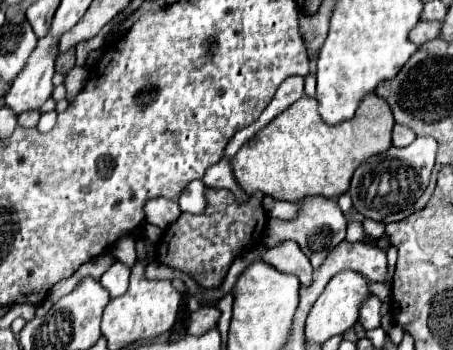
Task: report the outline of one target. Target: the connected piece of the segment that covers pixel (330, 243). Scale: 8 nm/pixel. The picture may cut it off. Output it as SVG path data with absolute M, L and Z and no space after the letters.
M305 197L299 201L301 209L297 213L295 219L289 219L289 221L283 221L283 219L269 219L267 223L267 229L265 229L265 245L271 247L271 245L277 245L281 241L295 241L299 243L299 247L303 249L303 253L311 259L313 267L317 269L327 253L331 249L335 249L343 239L345 239L345 227L347 227L347 221L337 205L335 199L327 199L327 197Z

